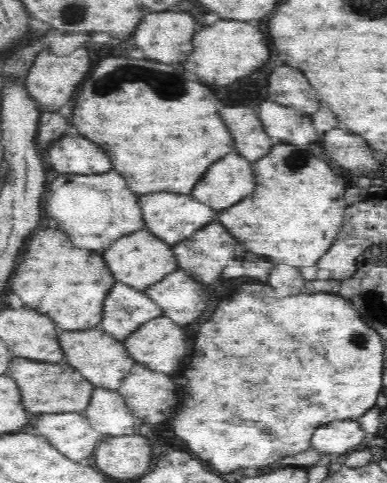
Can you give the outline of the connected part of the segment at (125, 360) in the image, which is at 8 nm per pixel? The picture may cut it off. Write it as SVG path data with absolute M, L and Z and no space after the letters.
M72 330L58 334L58 344L71 368L77 370L96 388L117 390L122 377L133 367L134 359L127 353L123 341L104 334L102 330Z

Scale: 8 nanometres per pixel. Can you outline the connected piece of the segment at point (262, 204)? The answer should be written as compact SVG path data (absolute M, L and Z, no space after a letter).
M275 141L265 155L251 162L251 169L256 180L254 192L248 200L244 198L242 202L220 212L220 222L230 230L232 236L236 236L236 240L240 240L246 250L266 256L274 264L288 262L296 268L316 264L316 260L321 258L341 228L346 207L344 193L350 184L348 179L336 175L330 169L329 162L316 157L307 146Z

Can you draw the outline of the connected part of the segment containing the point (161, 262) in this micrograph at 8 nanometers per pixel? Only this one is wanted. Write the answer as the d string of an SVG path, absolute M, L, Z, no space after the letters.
M138 230L134 234L122 236L122 238L114 240L102 252L102 260L104 260L106 268L110 270L112 278L118 280L118 282L124 282L124 284L139 291L143 291L147 286L158 282L170 271L178 269L174 258L171 246L164 244L159 238L154 238L148 230Z

